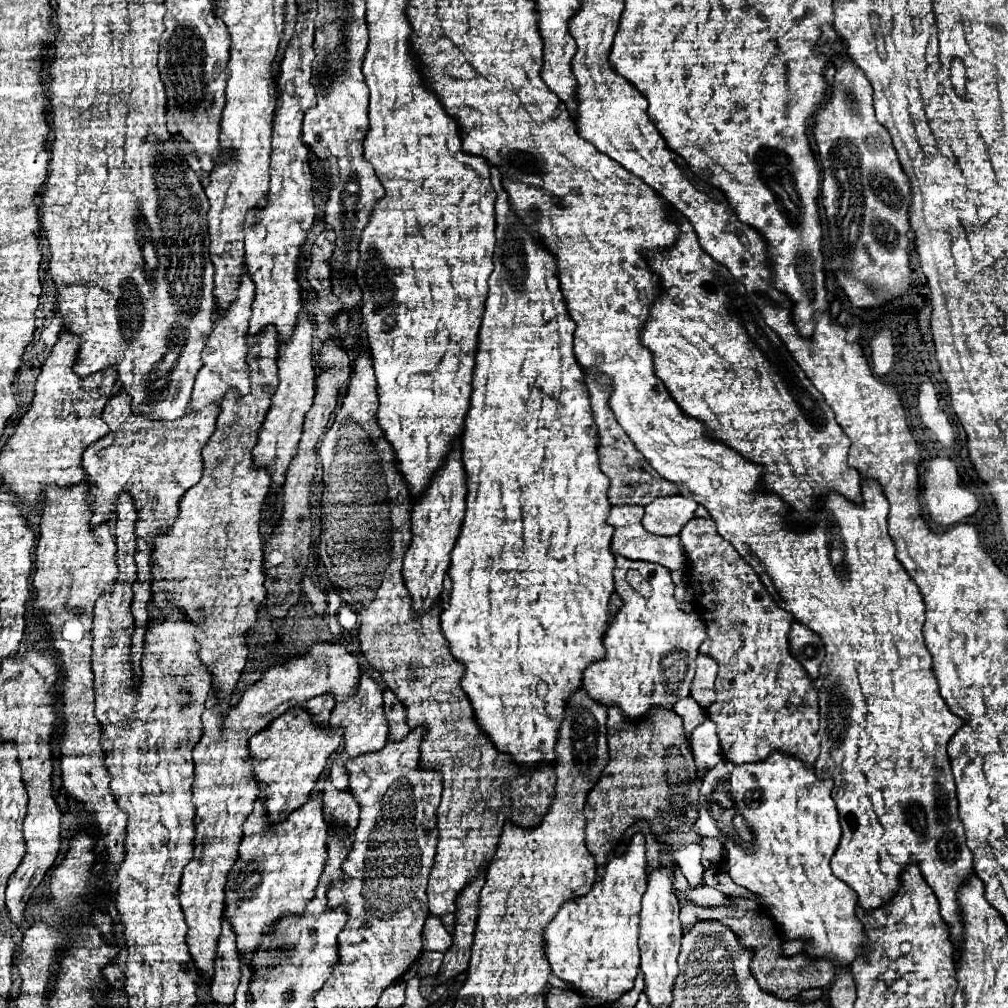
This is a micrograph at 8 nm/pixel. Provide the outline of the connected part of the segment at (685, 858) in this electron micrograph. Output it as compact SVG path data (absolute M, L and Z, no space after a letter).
M691 843L691 845L685 845L675 851L675 861L677 861L681 873L685 875L685 879L689 881L691 889L697 889L705 883L703 881L705 867L701 865L701 851L703 851L701 843Z

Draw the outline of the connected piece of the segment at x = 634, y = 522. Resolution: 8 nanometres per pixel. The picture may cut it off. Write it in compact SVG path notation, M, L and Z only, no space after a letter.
M621 505L621 507L613 507L613 509L611 509L611 515L609 515L607 523L615 527L615 535L613 535L613 539L611 539L611 549L613 549L613 553L623 555L623 557L629 557L629 559L661 563L661 565L665 565L665 567L671 567L671 571L691 567L689 555L687 555L687 551L685 551L685 547L683 547L679 535L675 535L675 537L659 537L659 535L653 535L653 533L645 531L643 525L641 525L641 518L643 516L643 507Z

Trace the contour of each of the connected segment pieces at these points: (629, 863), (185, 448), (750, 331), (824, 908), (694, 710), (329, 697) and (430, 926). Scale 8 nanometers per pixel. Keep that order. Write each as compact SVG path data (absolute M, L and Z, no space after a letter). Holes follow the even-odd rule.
M635 833L625 851L613 857L595 879L591 891L563 903L557 917L545 929L545 953L551 971L573 985L575 991L589 997L589 1007L611 1003L633 987L639 973L639 909L641 895L647 889L645 837Z
M121 389L111 395L105 409L103 419L109 425L109 435L89 445L83 453L83 467L89 479L91 495L93 495L93 523L101 523L103 519L115 519L115 501L121 491L129 491L135 499L137 509L137 579L135 579L135 607L147 607L151 595L151 551L153 551L153 535L157 531L165 531L173 519L177 517L177 503L181 495L193 487L203 473L203 457L201 451L207 445L209 437L215 431L217 415L221 413L219 403L209 403L199 411L187 411L183 417L175 421L151 421L141 413L133 411L131 397Z
M677 211L673 215L681 221L677 243L667 251L649 253L649 265L661 277L663 287L661 299L653 305L653 317L649 317L643 329L643 343L653 353L655 375L687 415L707 423L715 439L729 443L745 459L765 467L763 487L781 495L797 519L811 523L817 497L829 489L847 499L861 501L859 471L847 463L851 441L835 421L833 409L789 355L785 343L763 323L759 311L747 299L745 287L729 275L727 267L701 249L691 223Z
M779 749L771 751L767 759L757 763L737 765L729 763L727 759L721 759L703 777L699 791L699 815L693 829L701 839L721 839L721 843L729 851L731 879L737 885L763 897L763 905L771 909L773 917L785 929L785 939L807 939L809 947L805 951L809 955L825 955L849 967L851 961L859 955L865 943L865 935L859 929L859 919L855 917L855 891L849 885L845 885L845 881L837 879L829 867L831 855L841 839L839 813L831 797L831 791L833 779L819 779L811 765ZM717 793L727 793L727 797L731 799L731 807L721 805L717 801Z
M685 697L685 699L679 699L673 707L681 717L683 717L683 725L685 725L685 731L697 727L697 723L705 717L705 711L699 707L699 703L695 703L693 697Z
M333 693L317 695L317 697L309 699L303 707L309 713L313 713L315 719L319 719L319 723L327 723L329 721L329 715L331 715L331 709L335 707L335 697L333 697Z
M429 915L423 927L423 953L427 951L447 951L451 943L451 935L437 915Z

